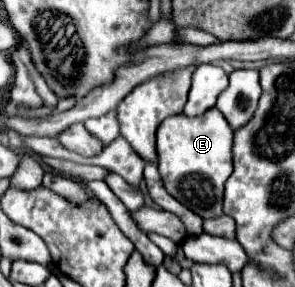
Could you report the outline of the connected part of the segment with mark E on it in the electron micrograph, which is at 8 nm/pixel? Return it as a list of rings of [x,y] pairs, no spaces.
[[[216,107],[208,109],[202,117],[186,117],[184,113],[166,117],[156,133],[156,155],[164,187],[174,199],[198,213],[202,219],[222,215],[224,183],[232,173],[232,129],[230,125],[226,125],[226,119],[222,117],[222,113],[218,113]]]

